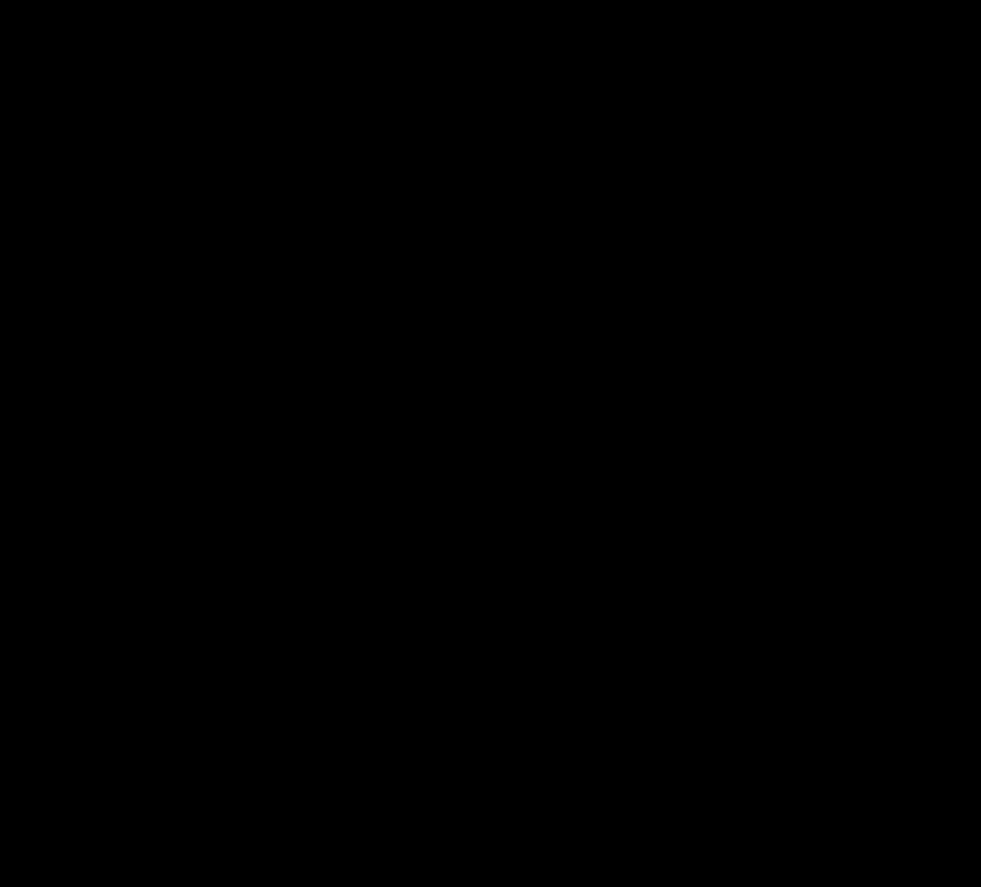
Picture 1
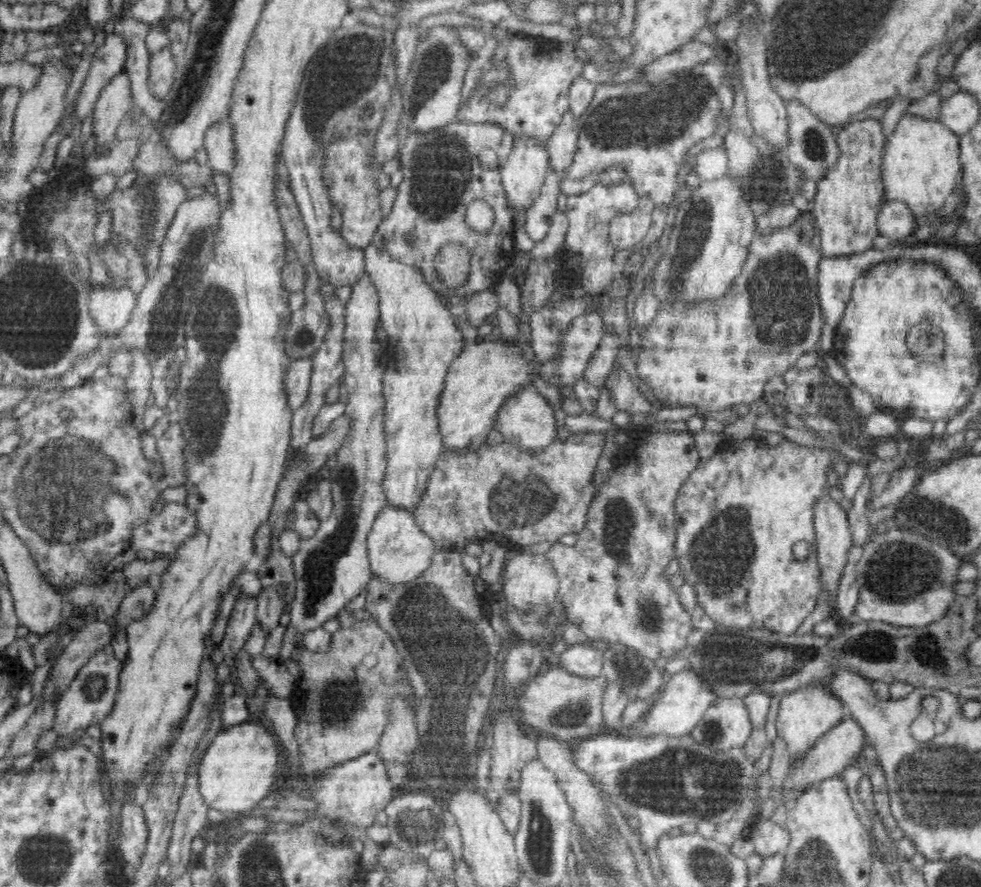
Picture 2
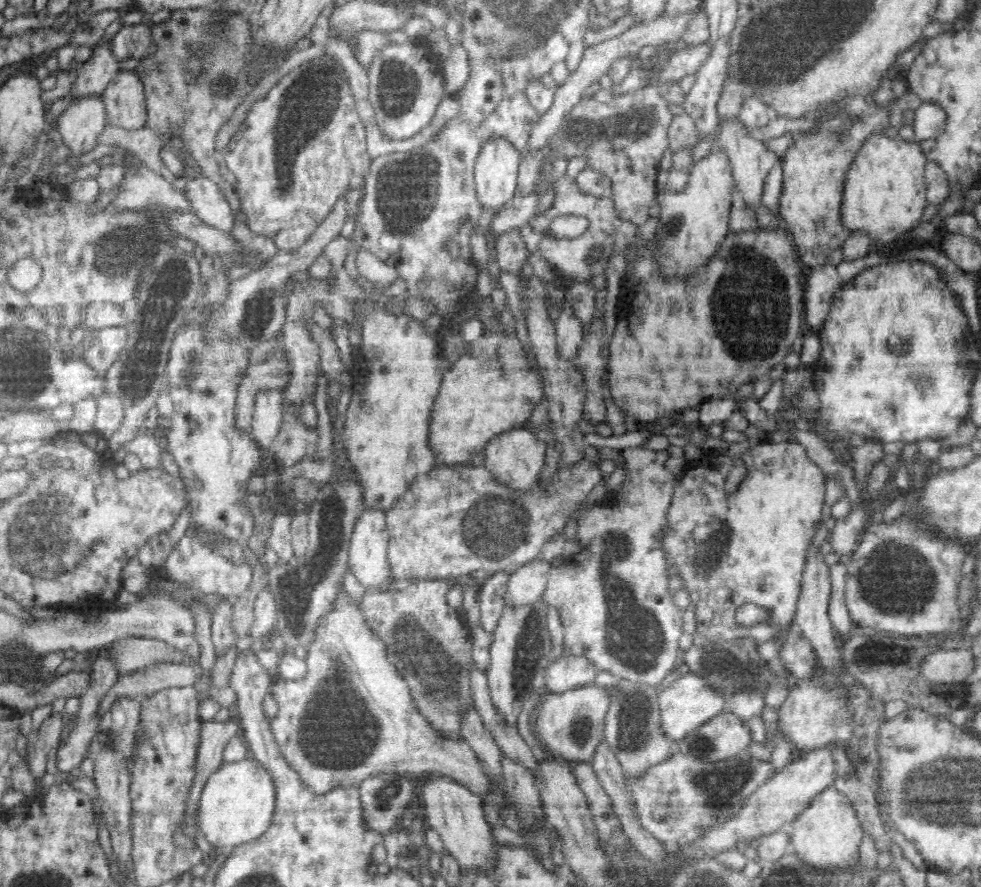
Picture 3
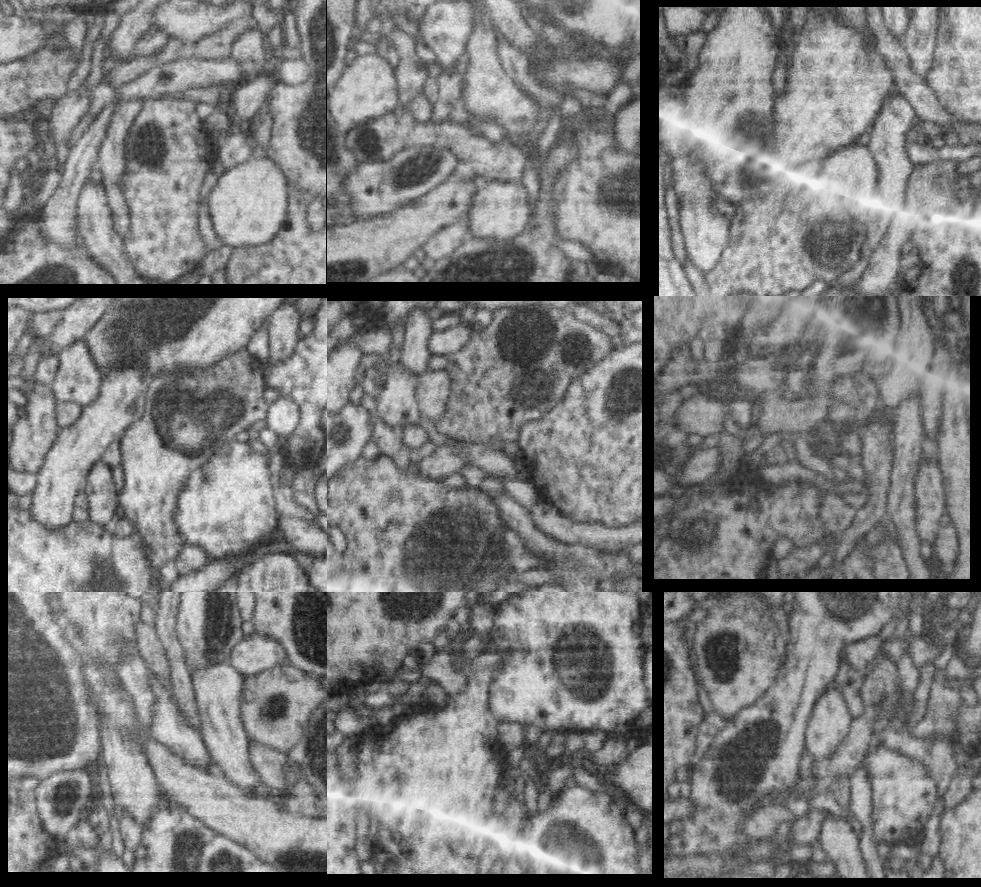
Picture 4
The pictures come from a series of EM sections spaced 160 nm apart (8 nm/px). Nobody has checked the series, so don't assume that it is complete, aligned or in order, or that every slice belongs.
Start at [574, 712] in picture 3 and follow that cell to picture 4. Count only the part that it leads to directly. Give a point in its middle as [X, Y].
[276, 704]

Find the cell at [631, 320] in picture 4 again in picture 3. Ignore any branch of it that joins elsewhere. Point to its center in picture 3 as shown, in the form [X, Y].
[361, 15]

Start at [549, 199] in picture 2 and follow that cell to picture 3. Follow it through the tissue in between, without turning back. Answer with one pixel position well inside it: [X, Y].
[511, 254]

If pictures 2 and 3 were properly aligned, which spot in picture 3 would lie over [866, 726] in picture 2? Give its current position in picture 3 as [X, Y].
[856, 735]

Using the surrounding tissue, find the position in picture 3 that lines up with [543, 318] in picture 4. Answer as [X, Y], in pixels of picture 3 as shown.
[235, 20]

